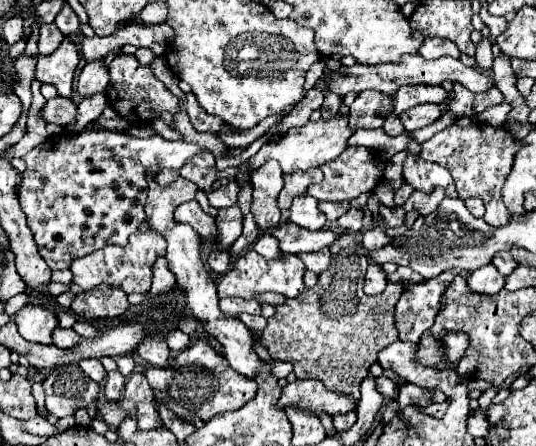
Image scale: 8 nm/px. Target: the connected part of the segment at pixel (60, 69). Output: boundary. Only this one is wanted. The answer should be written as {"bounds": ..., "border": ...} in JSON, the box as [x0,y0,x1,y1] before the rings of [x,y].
{"bounds":[36,38,80,98],"border":[[[66,38],[60,48],[50,56],[40,56],[36,64],[36,80],[56,86],[58,94],[64,98],[72,96],[72,78],[80,62],[76,46]]]}

